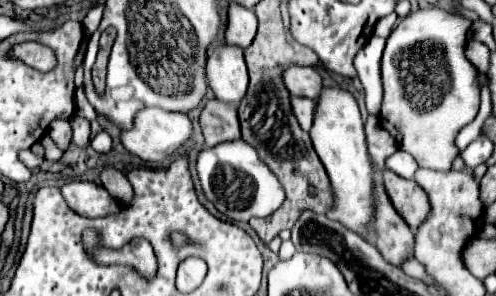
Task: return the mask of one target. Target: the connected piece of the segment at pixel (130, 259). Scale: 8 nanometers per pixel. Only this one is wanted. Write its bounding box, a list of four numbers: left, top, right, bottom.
[83,230,157,280]

